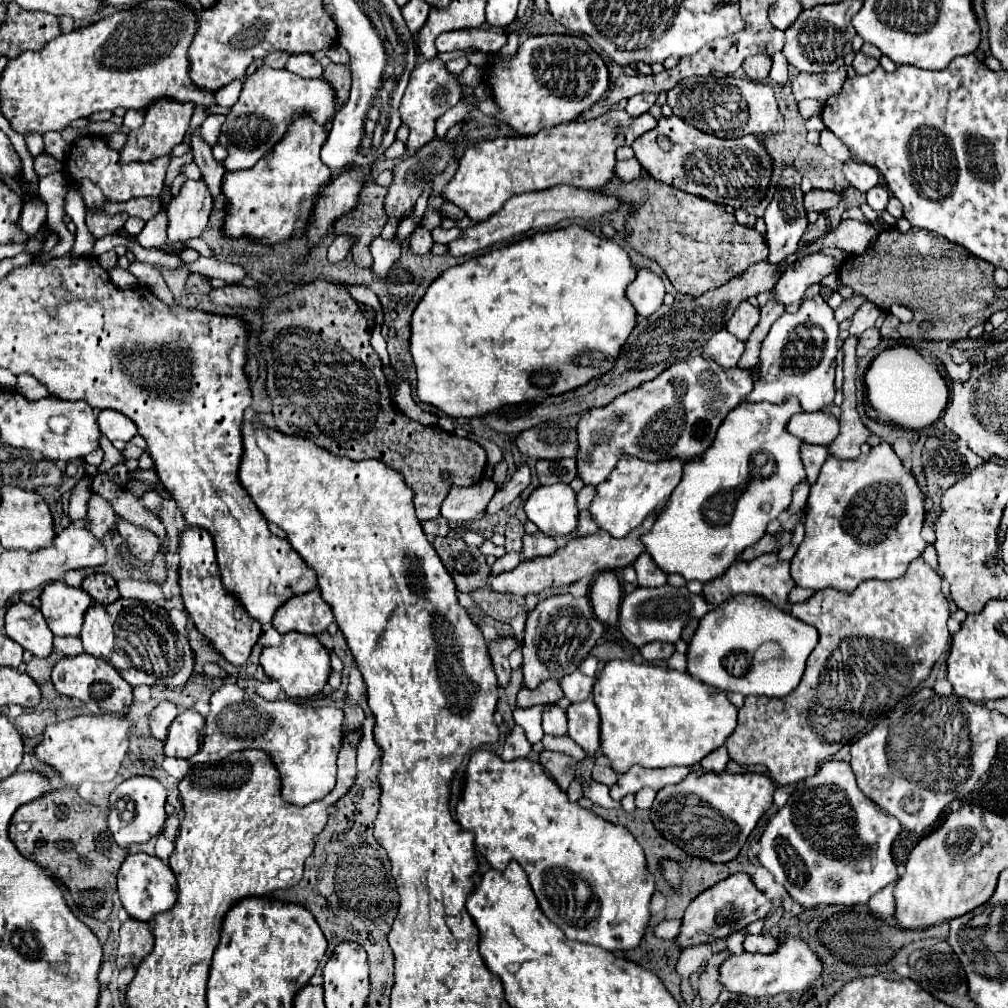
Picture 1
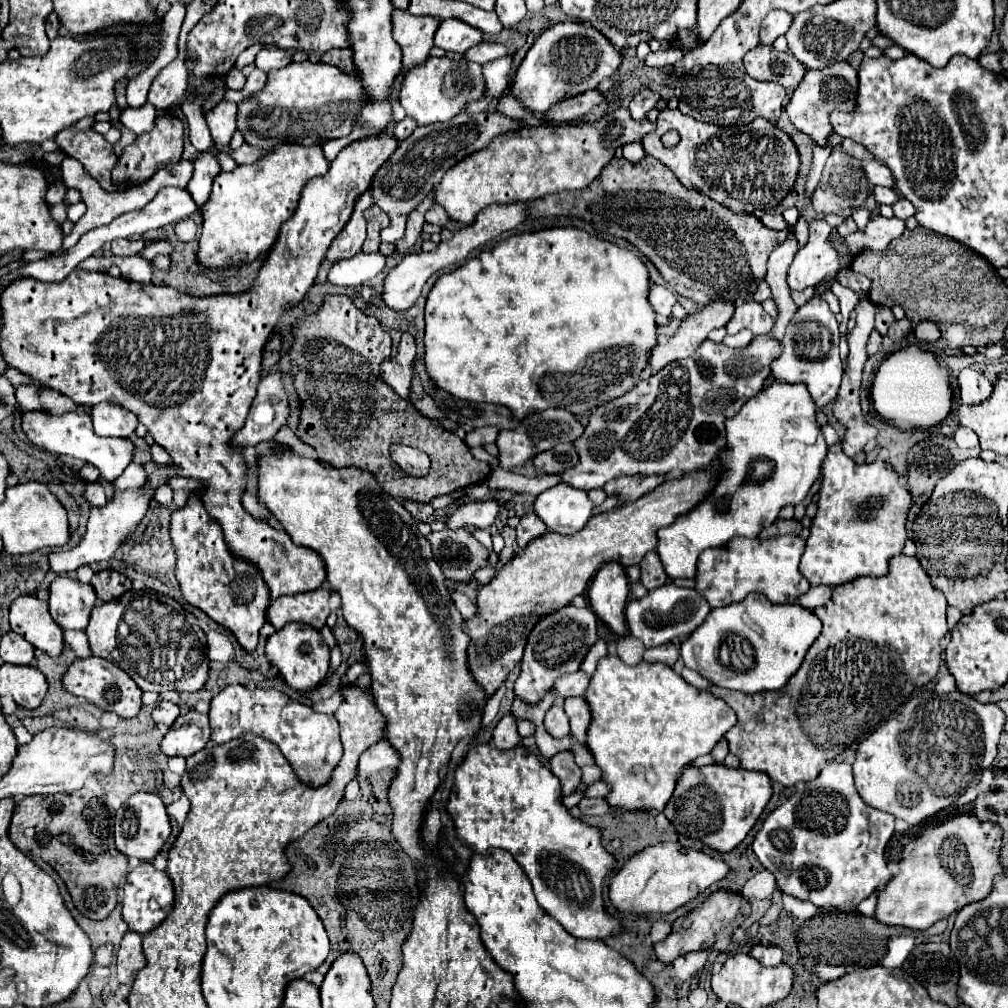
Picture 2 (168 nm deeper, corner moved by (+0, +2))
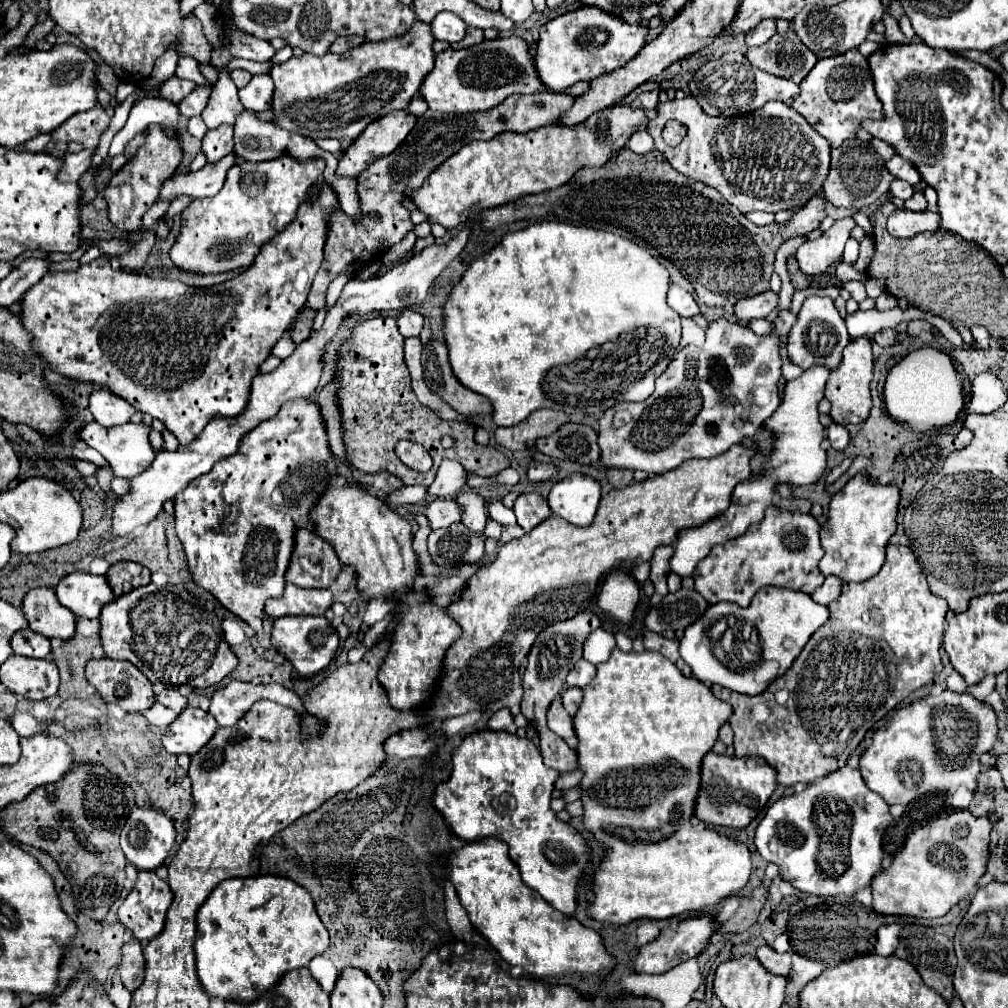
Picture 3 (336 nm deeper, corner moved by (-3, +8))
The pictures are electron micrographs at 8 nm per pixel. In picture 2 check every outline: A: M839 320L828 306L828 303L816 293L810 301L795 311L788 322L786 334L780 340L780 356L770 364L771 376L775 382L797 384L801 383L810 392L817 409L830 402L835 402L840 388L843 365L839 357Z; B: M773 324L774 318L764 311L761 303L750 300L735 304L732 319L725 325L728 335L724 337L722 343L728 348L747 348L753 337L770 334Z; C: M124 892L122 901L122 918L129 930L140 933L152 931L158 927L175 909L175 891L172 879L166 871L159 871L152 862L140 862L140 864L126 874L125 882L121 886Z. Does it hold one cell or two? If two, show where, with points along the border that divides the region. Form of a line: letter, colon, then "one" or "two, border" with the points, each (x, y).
A: one
B: two, border (728, 335), (745, 328), (753, 336)
C: one

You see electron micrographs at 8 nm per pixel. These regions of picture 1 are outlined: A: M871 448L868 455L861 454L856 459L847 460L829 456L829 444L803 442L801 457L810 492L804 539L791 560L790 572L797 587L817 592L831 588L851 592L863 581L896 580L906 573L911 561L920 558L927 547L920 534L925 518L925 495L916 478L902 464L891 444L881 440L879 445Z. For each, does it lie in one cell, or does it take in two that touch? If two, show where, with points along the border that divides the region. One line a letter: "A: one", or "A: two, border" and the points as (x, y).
A: two, border (829, 456), (823, 461), (816, 480), (810, 486)

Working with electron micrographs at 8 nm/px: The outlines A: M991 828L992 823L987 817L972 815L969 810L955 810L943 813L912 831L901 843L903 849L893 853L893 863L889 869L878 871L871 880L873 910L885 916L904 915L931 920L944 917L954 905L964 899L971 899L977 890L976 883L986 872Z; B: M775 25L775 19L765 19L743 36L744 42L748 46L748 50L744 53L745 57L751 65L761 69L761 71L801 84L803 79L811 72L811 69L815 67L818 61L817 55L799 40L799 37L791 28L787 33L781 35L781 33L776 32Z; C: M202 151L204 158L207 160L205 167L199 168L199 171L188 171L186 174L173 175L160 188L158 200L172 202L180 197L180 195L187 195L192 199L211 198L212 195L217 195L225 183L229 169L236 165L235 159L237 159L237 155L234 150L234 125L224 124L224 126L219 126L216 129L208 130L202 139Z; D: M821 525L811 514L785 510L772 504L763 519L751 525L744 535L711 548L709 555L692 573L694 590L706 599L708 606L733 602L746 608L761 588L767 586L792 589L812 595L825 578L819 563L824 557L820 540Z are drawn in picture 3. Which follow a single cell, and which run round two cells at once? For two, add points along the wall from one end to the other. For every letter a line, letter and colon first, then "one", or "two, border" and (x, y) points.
A: one
B: two, border (776, 32), (762, 44), (748, 47)
C: two, border (234, 150), (217, 161), (207, 164)
D: one

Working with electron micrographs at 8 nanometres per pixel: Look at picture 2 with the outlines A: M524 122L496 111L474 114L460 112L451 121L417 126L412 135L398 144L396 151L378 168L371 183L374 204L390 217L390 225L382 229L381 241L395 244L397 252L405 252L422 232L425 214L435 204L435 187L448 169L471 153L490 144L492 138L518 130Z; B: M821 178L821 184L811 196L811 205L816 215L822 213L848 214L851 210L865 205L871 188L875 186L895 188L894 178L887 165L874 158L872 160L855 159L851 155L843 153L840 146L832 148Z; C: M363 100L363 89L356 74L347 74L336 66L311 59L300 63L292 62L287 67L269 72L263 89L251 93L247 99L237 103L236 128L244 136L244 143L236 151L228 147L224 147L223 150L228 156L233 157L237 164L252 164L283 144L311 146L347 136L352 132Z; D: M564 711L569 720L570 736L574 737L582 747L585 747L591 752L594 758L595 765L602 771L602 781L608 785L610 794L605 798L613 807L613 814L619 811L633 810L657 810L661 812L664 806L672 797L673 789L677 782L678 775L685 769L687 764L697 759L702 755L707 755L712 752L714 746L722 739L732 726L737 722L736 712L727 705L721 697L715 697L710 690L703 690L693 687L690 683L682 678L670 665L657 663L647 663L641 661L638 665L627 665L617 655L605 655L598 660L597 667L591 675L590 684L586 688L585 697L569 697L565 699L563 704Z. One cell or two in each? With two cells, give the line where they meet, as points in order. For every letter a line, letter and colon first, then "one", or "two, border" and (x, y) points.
A: two, border (433, 191), (407, 215), (403, 234), (394, 243)
B: two, border (861, 160), (863, 174), (871, 187)
C: two, border (244, 142), (257, 148), (269, 151)
D: two, border (585, 697), (591, 711), (585, 739), (589, 749)

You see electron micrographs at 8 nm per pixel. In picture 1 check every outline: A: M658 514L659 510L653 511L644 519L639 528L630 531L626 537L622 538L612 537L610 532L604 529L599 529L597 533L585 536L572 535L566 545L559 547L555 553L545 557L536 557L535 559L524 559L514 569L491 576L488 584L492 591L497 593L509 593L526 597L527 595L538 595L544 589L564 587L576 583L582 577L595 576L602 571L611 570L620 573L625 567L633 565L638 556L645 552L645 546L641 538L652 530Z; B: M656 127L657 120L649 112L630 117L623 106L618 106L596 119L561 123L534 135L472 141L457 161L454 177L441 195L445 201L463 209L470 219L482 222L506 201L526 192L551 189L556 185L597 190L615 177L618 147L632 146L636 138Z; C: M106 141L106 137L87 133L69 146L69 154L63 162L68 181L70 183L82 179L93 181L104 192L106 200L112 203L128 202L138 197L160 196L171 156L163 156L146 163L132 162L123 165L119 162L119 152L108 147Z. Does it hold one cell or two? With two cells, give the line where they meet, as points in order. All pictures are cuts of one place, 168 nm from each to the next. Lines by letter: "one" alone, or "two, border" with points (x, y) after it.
A: one
B: one
C: one

